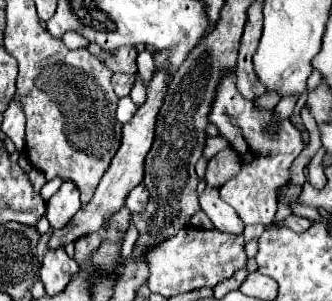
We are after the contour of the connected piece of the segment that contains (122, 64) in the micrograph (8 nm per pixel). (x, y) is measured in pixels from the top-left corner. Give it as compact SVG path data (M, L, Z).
M125 47L125 49L115 49L113 53L109 53L105 57L105 65L111 71L119 71L119 73L137 73L137 65L135 65L135 57L137 51L135 47Z

